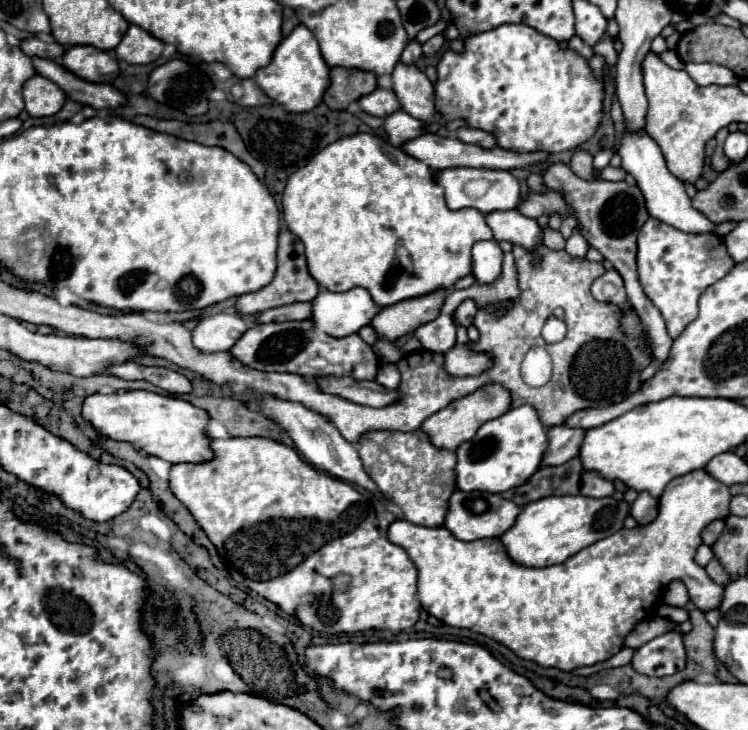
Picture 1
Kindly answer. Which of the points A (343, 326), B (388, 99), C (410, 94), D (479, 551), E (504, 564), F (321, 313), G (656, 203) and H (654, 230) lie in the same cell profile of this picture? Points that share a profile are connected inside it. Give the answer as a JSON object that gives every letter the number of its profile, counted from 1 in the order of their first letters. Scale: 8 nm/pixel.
{"A":1,"B":2,"C":3,"D":4,"E":4,"F":1,"G":5,"H":6}

